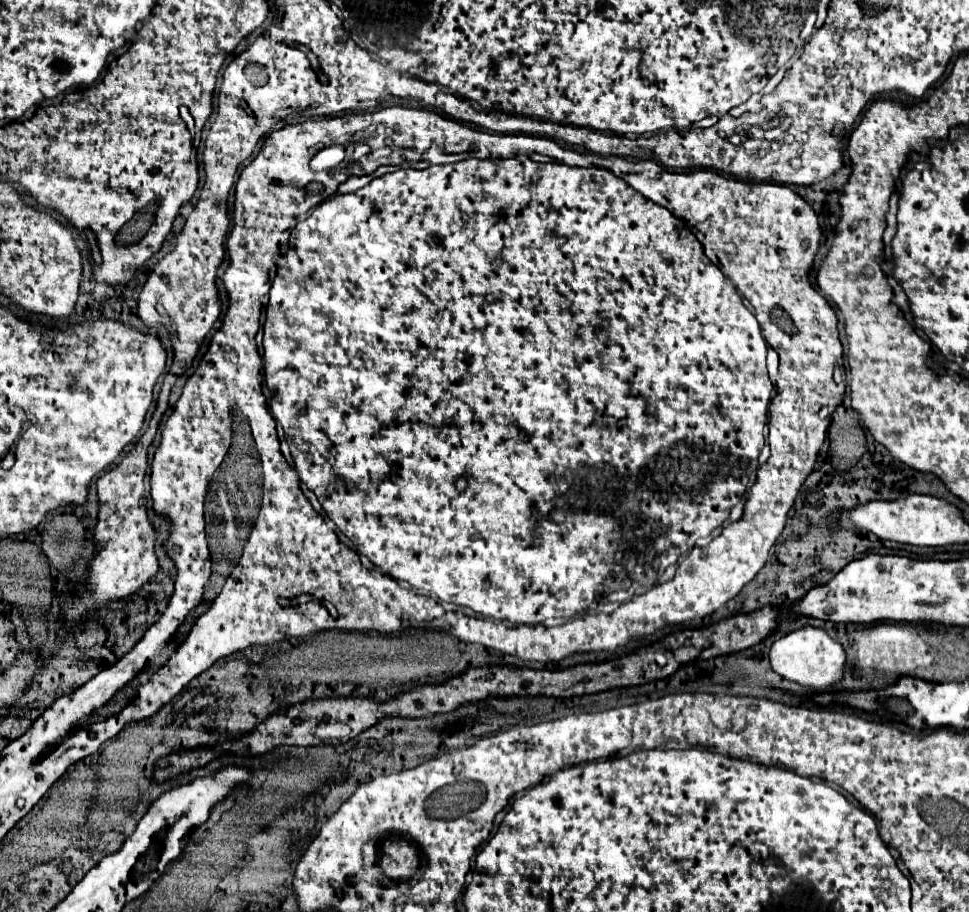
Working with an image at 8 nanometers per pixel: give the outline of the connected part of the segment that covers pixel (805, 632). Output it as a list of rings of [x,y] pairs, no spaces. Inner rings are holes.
[[[804,626],[800,630],[786,634],[784,638],[780,638],[772,644],[770,662],[772,662],[774,672],[778,672],[780,676],[784,676],[792,682],[798,682],[802,686],[814,688],[814,690],[826,690],[828,686],[842,680],[846,652],[844,652],[842,644],[832,640],[824,630]]]

